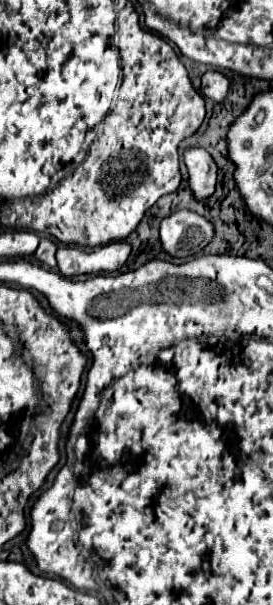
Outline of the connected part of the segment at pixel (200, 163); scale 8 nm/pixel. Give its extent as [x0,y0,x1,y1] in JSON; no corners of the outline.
[183,146,217,198]

